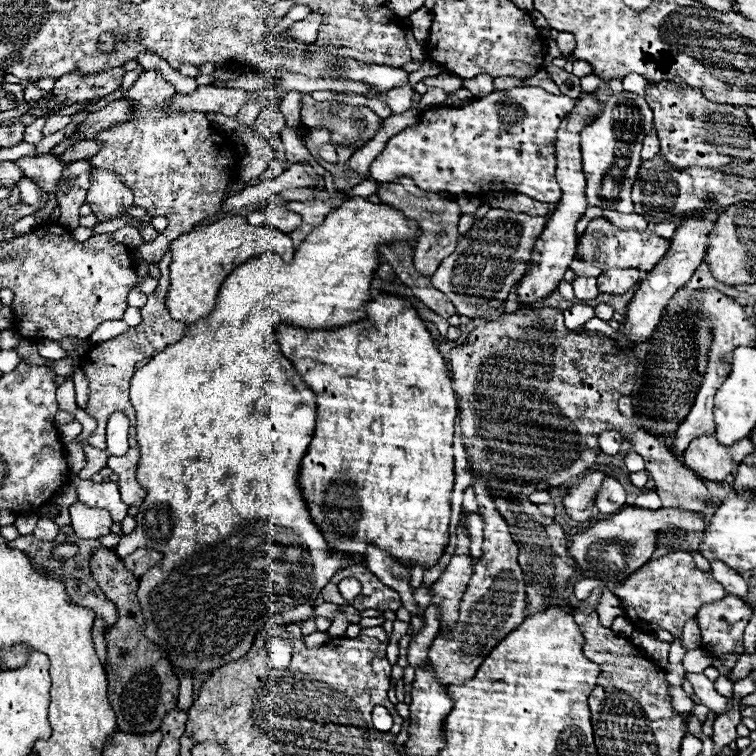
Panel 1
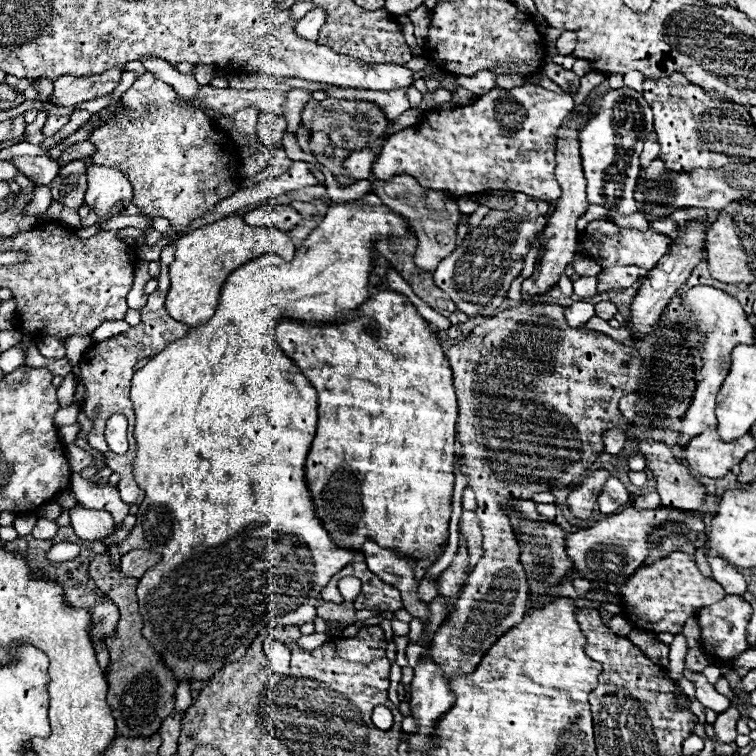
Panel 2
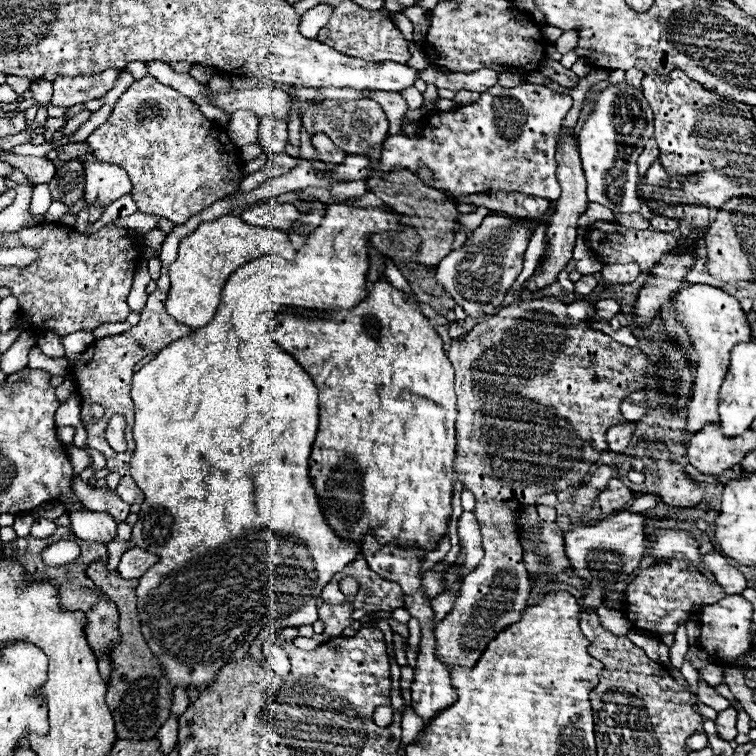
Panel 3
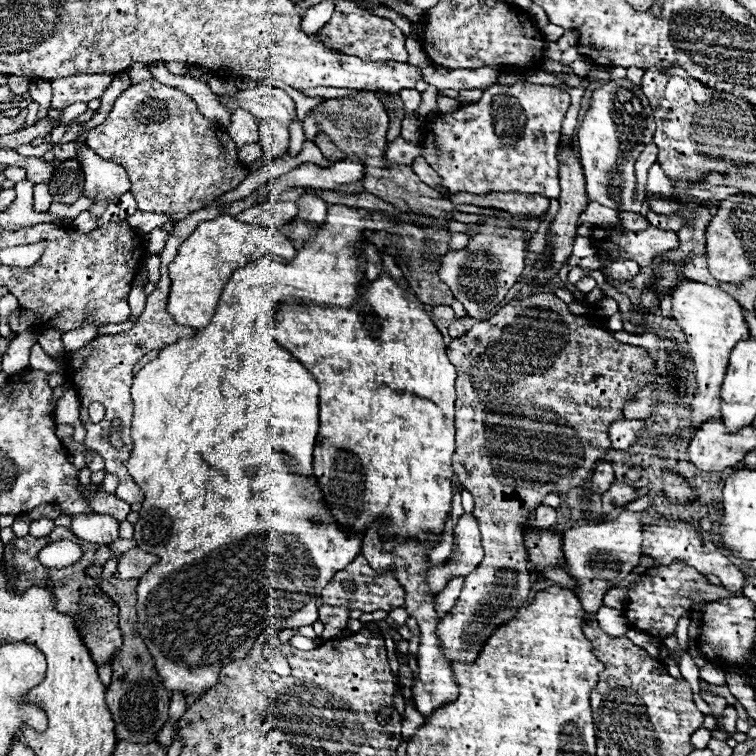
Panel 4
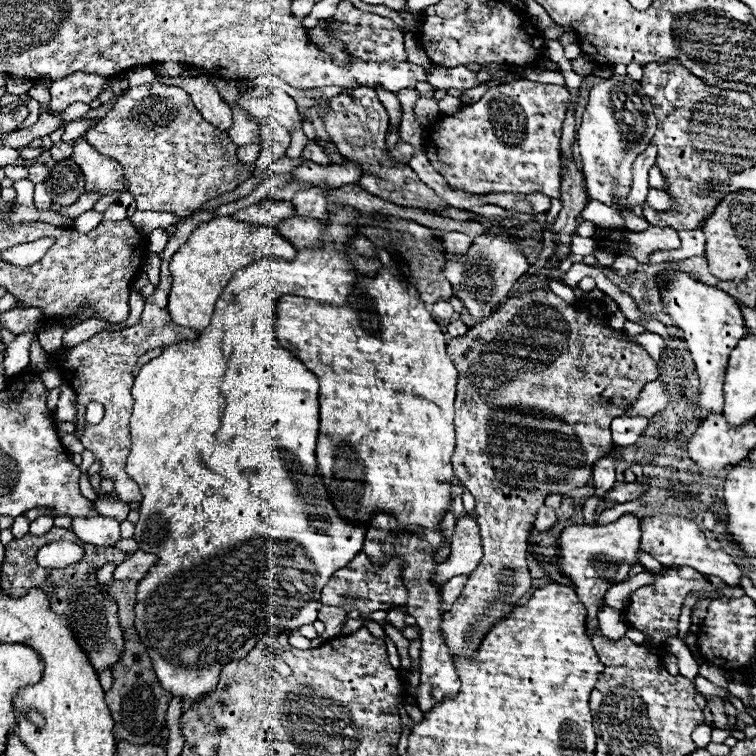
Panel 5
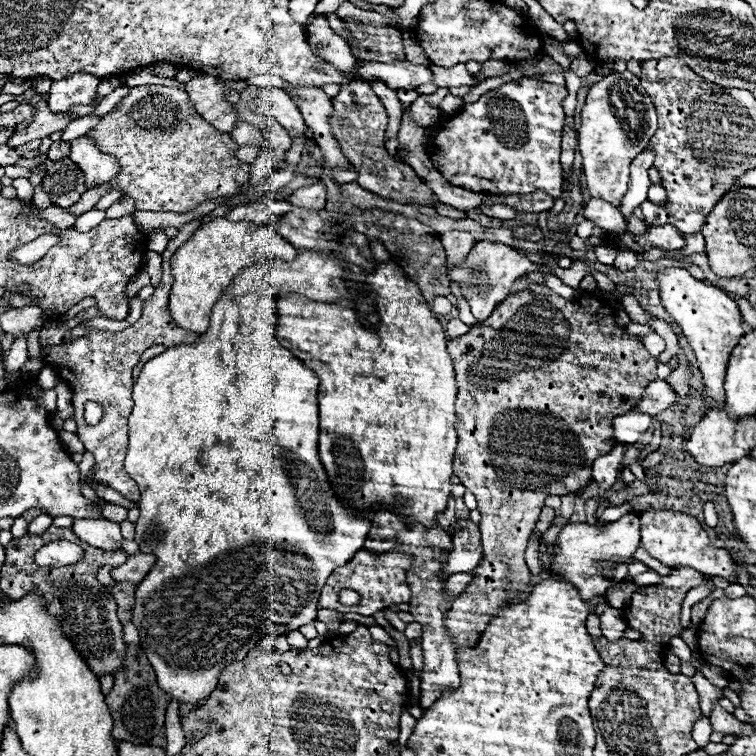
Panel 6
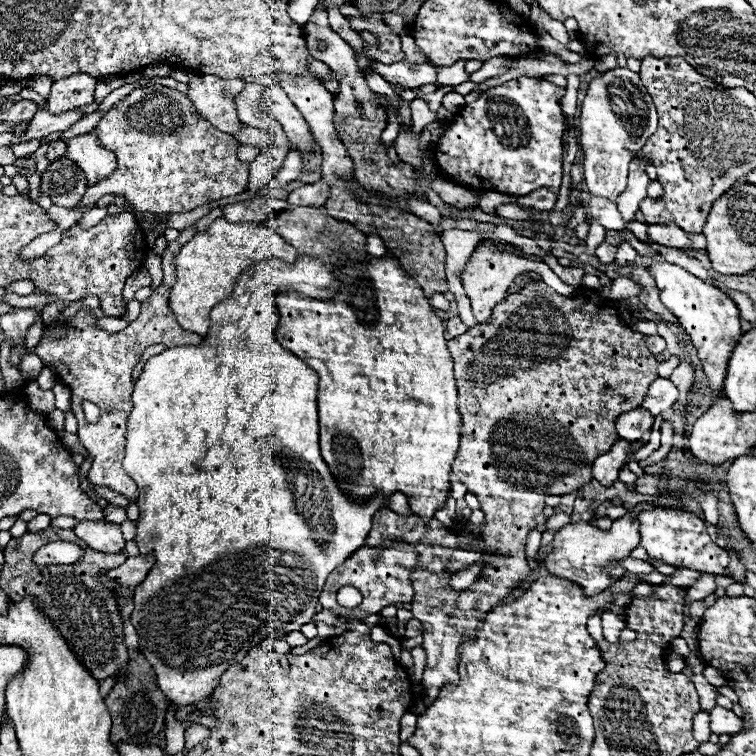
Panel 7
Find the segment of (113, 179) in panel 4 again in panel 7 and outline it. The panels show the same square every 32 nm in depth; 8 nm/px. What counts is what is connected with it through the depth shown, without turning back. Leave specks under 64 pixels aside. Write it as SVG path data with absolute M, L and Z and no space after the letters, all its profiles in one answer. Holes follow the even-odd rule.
M82 134L72 140L66 140L68 144L68 158L74 160L86 174L88 186L94 186L100 180L106 180L114 174L116 156L112 152L106 152L98 146L98 138L94 134Z

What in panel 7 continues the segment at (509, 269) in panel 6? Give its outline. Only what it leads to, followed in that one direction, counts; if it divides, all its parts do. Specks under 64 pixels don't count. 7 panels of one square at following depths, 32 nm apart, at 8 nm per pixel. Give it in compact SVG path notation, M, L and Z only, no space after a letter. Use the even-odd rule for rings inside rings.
M480 242L476 246L476 250L472 252L470 260L466 262L464 270L460 272L464 294L470 298L472 312L474 312L474 318L478 320L478 324L486 322L490 318L490 314L492 314L492 308L496 304L500 304L508 296L508 288L510 288L510 284L514 282L516 276L526 274L526 272L544 274L544 270L550 270L550 268L542 268L542 266L544 266L542 262L532 262L532 260L528 260L524 256L518 256L518 254L510 252L506 246Z

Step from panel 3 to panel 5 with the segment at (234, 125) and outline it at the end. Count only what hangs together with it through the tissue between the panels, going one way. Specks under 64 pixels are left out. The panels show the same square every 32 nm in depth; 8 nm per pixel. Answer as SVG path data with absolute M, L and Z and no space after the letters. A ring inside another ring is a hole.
M234 110L234 122L228 130L228 136L238 144L238 146L244 146L244 144L260 144L260 134L258 134L258 128L256 124L252 122L252 118L244 112L244 110Z

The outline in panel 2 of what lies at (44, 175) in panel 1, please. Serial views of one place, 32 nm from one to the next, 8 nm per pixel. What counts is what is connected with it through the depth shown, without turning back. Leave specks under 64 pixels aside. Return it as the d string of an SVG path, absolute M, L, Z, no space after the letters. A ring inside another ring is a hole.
M48 154L44 156L18 156L10 160L24 176L28 176L36 186L48 186L58 178L60 174L60 164L58 160L50 158Z

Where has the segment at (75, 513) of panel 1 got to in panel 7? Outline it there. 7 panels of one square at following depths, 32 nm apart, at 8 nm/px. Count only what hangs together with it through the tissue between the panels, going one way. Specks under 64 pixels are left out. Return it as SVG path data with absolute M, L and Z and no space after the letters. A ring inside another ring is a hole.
M78 520L74 532L80 540L84 540L90 548L100 552L122 552L124 538L120 532L120 524L112 524L108 520Z

